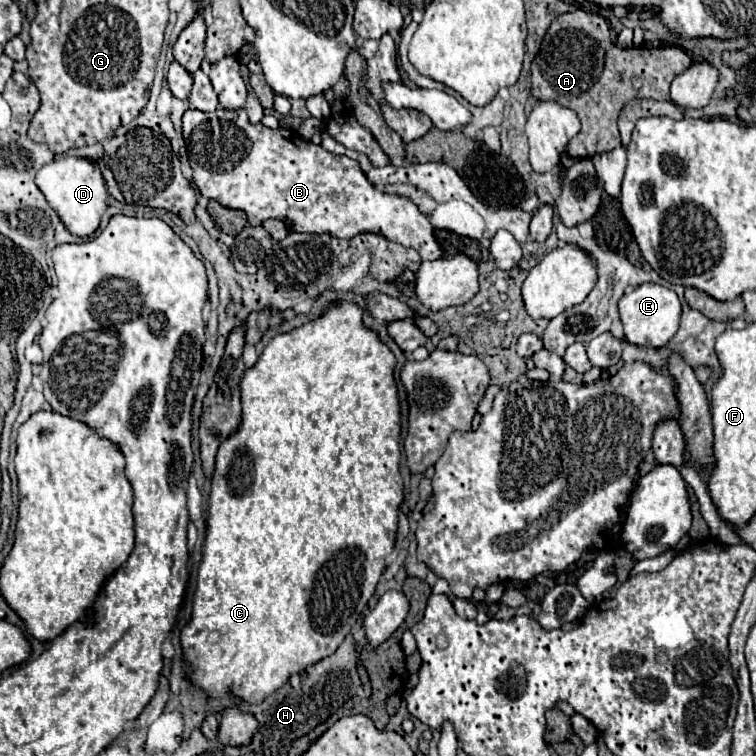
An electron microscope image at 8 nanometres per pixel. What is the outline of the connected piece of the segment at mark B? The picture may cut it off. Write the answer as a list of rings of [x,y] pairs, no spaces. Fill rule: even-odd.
[[[186,110],[182,130],[194,182],[202,196],[226,208],[244,210],[252,226],[280,218],[296,232],[330,232],[338,238],[376,232],[414,248],[422,260],[444,256],[428,216],[410,198],[376,190],[366,180],[358,162],[348,156],[336,156],[322,146],[304,142],[296,132],[286,128],[270,130],[262,122],[250,124],[246,110]],[[252,148],[254,158],[248,158]]]

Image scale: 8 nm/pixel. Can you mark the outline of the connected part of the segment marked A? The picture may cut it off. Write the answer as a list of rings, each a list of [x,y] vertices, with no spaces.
[[[574,10],[560,14],[548,28],[540,52],[532,62],[532,94],[538,100],[554,100],[578,112],[582,130],[568,142],[572,158],[592,158],[598,152],[618,148],[618,114],[632,98],[668,100],[672,80],[690,68],[692,58],[676,46],[618,48],[612,44],[610,24],[592,12]]]

